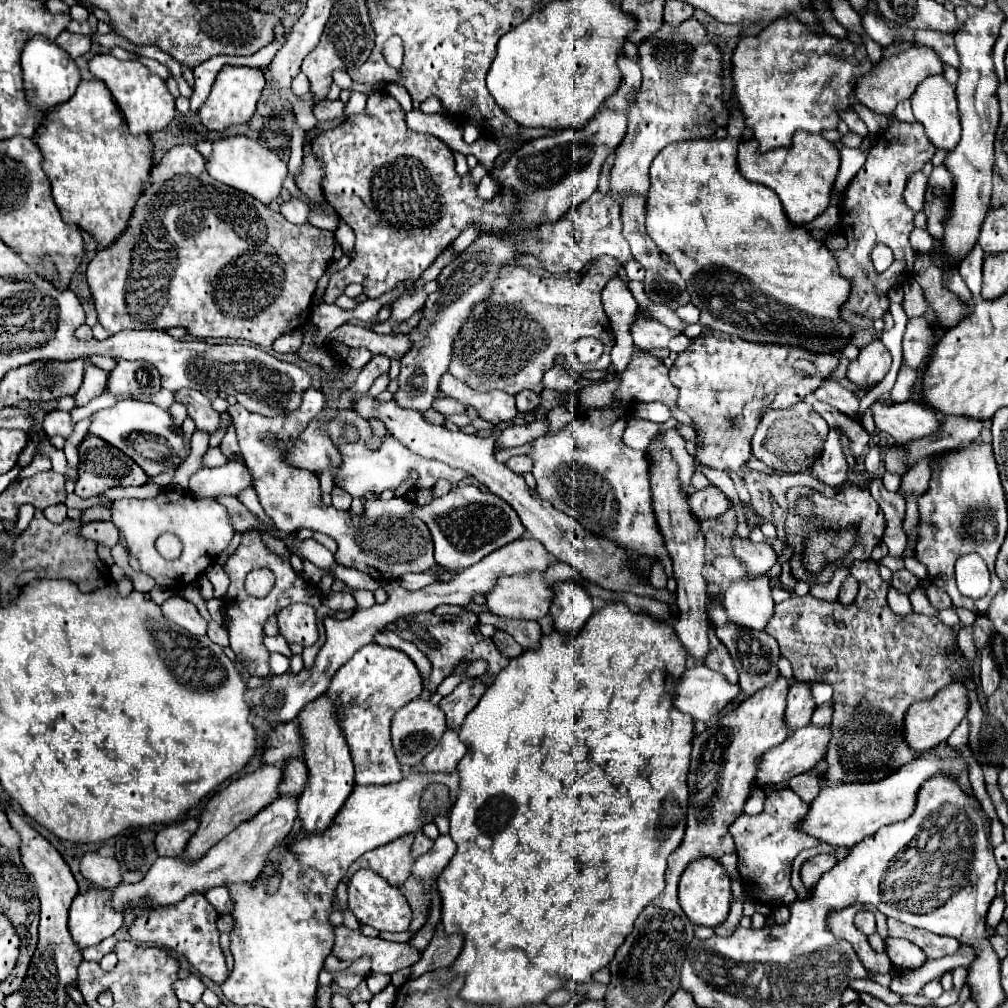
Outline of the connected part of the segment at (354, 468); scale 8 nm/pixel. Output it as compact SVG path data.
M342 410L340 414L340 420L338 422L354 422L354 426L360 430L360 440L358 442L346 442L342 436L340 436L340 430L338 430L338 424L334 428L334 432L330 434L332 442L336 444L336 448L340 450L342 454L342 470L340 470L340 476L338 476L338 486L342 486L350 496L358 498L358 496L364 496L366 492L372 492L372 494L380 494L384 490L396 490L400 484L404 484L412 472L416 472L416 480L414 480L414 490L424 490L424 488L432 488L436 484L436 480L448 480L452 484L458 484L460 480L464 478L470 478L470 474L466 474L464 470L456 470L452 466L446 466L444 462L438 462L438 460L426 460L414 452L410 452L406 446L402 446L402 442L394 440L392 436L384 436L382 438L382 444L378 450L370 450L368 448L368 438L374 436L372 432L372 426L368 420L362 420L354 410Z

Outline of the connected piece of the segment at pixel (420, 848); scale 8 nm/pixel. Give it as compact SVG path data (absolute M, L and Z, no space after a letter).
M418 832L418 834L414 836L414 844L412 844L412 856L414 856L414 858L418 858L420 854L428 852L430 848L432 848L432 840L430 840L430 838L426 838L422 832Z

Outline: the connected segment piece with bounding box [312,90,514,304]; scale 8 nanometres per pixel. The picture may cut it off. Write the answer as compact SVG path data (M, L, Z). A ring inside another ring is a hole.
M380 90L368 98L368 106L362 114L348 118L344 126L326 130L312 140L312 152L324 168L322 190L326 202L338 210L338 216L356 234L356 258L330 278L324 294L326 304L334 304L334 300L344 294L344 288L352 282L362 284L364 294L370 298L380 298L402 282L416 282L422 272L436 260L436 256L448 244L452 244L470 222L488 226L488 232L502 232L510 226L506 218L514 210L514 198L510 198L512 194L500 190L492 202L482 202L476 196L476 184L472 184L470 176L460 178L456 174L452 150L434 136L408 130L404 116L406 114L398 102L388 92Z

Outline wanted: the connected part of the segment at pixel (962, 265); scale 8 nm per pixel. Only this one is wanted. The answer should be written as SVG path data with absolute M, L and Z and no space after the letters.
M974 246L962 262L958 262L958 272L964 278L966 286L970 288L974 298L980 298L980 286L982 286L982 262L984 262L984 252L980 246Z

